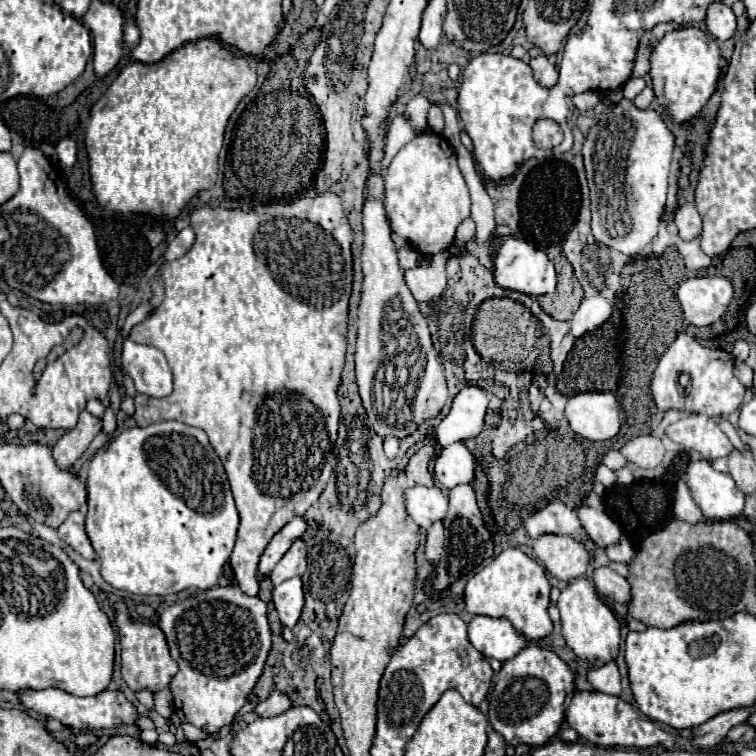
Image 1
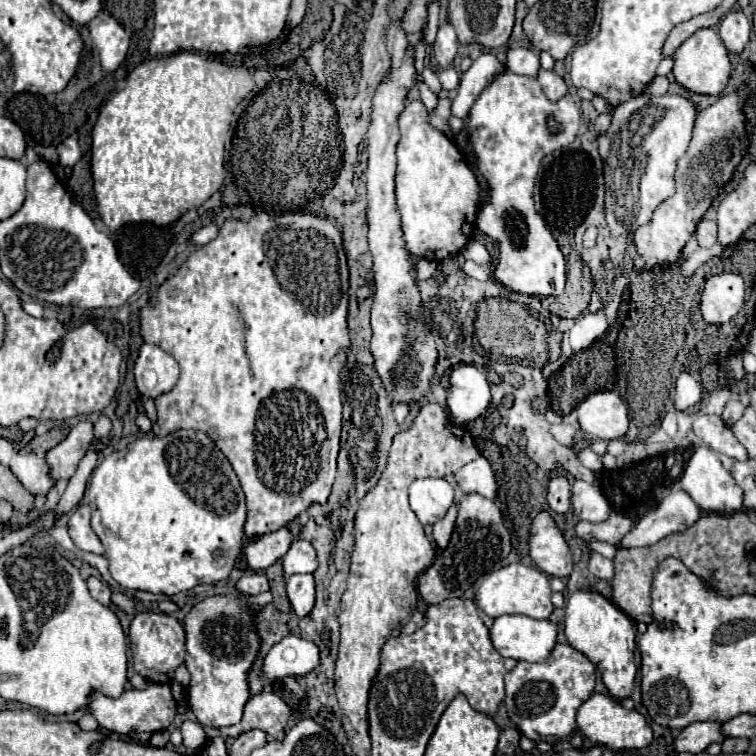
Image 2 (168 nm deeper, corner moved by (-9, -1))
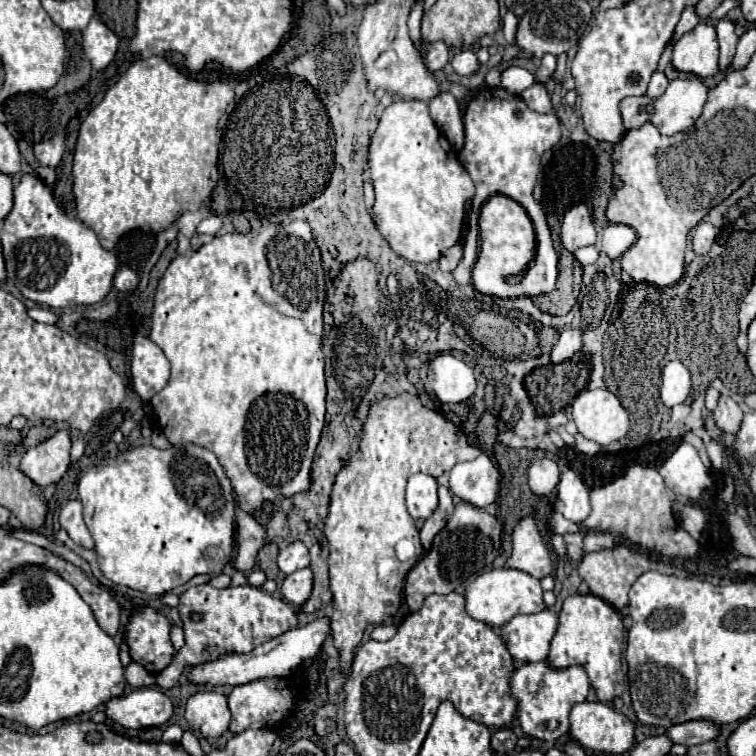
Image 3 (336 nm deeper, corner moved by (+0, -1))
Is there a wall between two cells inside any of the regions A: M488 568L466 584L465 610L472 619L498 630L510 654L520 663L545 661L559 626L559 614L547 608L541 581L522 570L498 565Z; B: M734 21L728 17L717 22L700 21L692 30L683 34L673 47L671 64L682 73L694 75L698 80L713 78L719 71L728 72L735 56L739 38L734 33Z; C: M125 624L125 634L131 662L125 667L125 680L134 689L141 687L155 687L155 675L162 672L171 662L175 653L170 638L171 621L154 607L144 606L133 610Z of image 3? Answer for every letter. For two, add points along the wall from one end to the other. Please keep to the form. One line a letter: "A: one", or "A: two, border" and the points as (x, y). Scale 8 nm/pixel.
A: two, border (546, 607), (531, 613), (516, 614), (499, 630)
B: two, border (715, 22), (714, 26), (718, 43), (717, 67), (719, 70)
C: two, border (131, 661), (141, 663), (154, 675)

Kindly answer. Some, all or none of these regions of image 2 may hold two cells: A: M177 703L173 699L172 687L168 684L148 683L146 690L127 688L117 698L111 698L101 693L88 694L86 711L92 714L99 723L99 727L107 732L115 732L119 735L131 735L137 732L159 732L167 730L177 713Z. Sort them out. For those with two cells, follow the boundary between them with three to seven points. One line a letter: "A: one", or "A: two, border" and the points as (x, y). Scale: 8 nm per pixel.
A: one

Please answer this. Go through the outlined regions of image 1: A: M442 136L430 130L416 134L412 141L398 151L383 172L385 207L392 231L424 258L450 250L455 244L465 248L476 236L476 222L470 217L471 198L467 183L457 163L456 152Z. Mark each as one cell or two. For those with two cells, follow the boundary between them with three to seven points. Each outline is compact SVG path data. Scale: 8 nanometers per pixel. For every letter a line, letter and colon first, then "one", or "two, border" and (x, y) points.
A: two, border (469, 217), (456, 228), (453, 235), (455, 243)

